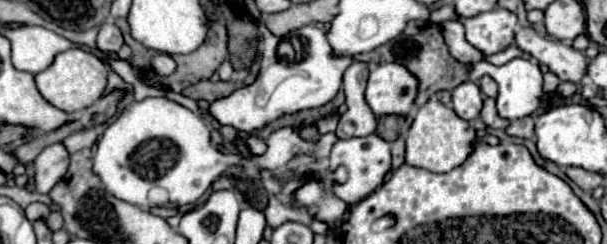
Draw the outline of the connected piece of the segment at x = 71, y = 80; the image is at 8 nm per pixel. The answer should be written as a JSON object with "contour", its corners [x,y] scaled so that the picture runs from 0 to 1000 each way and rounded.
{"contour":[[[115,197],[109,213],[92,221],[86,270],[59,303],[59,352],[86,434],[119,467],[125,451],[152,434],[171,385],[175,320],[178,320],[178,270],[165,238],[158,238],[152,213],[138,197]]]}

